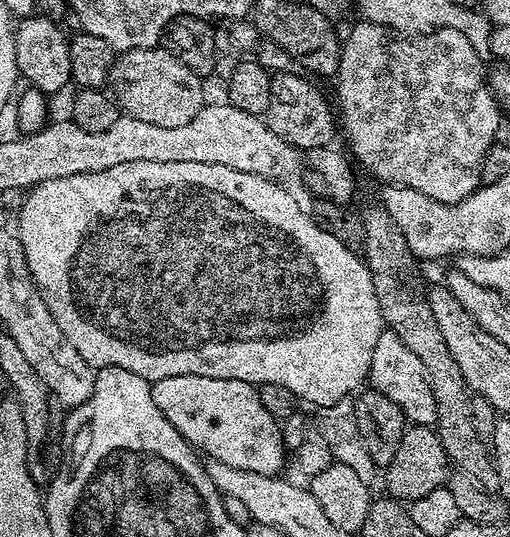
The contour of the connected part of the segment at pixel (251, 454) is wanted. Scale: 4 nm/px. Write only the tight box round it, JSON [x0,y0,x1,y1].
[151,375,283,477]

